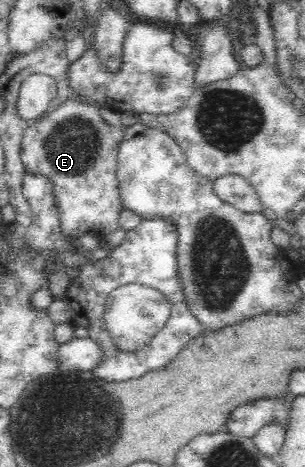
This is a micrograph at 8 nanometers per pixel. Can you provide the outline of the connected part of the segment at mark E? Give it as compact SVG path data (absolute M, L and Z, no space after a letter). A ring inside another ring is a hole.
M76 98L66 100L51 112L46 111L32 121L25 129L21 143L20 158L28 173L42 173L52 181L56 206L60 211L63 233L70 235L76 242L83 234L89 233L96 238L118 229L118 219L122 212L120 183L117 177L117 154L124 135L124 128L108 124L100 116L101 108L96 103Z

